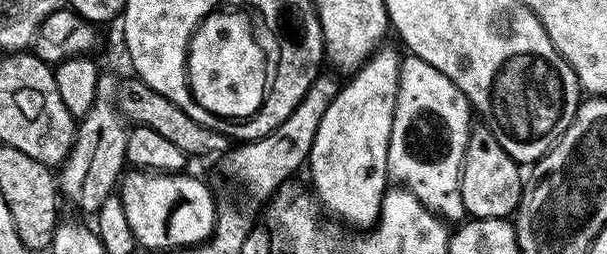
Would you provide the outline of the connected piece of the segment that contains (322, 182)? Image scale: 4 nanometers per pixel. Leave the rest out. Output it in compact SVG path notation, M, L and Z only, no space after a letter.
M374 52L373 56L356 70L353 76L357 77L351 78L349 85L340 86L337 97L327 107L326 114L319 123L319 131L315 133L315 143L311 147L307 162L309 177L313 180L311 189L320 208L326 214L340 219L346 226L356 227L361 231L376 225L377 218L381 215L381 199L387 192L387 184L385 185L389 177L387 155L393 126L393 112L397 102L397 84L401 74L398 54L381 52Z

